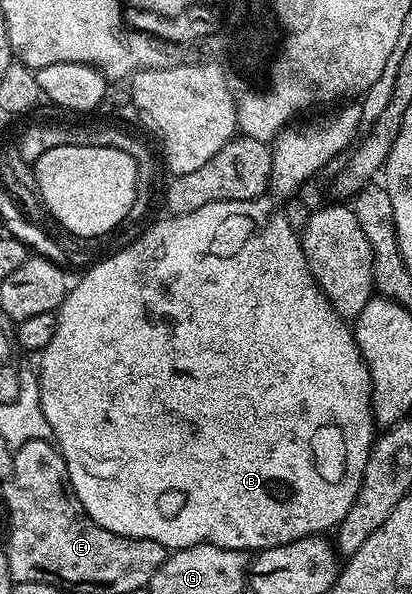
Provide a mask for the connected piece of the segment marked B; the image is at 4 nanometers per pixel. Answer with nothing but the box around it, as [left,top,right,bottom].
[38,197,377,553]

